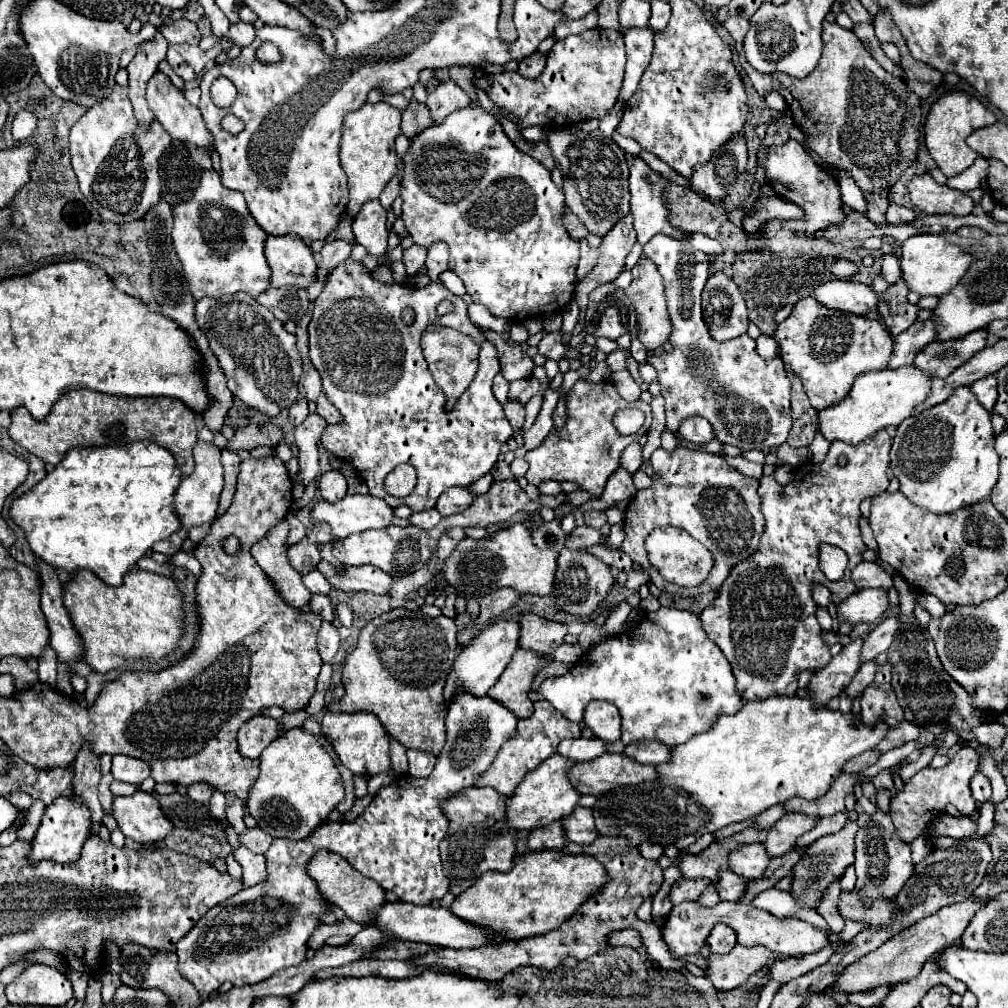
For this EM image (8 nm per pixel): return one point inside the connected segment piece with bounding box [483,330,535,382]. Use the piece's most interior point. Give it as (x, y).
(515, 363)

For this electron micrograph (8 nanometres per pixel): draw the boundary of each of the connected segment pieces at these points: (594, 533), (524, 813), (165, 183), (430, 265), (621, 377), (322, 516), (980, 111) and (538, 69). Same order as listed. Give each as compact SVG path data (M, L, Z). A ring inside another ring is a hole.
M581 526L581 528L575 528L565 538L565 548L569 548L569 550L581 550L581 548L589 548L589 546L599 544L599 540L601 540L601 532L599 530L589 528L589 526Z
M553 754L553 756L549 756L549 760L543 760L533 772L529 772L525 776L525 780L521 780L521 784L515 788L515 794L509 796L505 802L507 826L513 830L533 830L539 826L547 826L549 822L561 820L569 812L573 812L573 808L577 806L577 800L581 796L569 784L569 780L565 776L565 770L569 770L573 764L575 764L573 760Z
M171 140L169 148L159 158L161 196L171 206L189 200L205 168L211 168L211 158L205 148L181 140Z
M437 242L433 244L433 248L429 248L425 274L431 278L431 282L439 282L439 274L447 270L447 260L449 260L449 248L445 248L445 244Z
M628 371L612 373L611 381L613 384L615 384L617 392L619 392L619 394L621 394L625 400L629 400L629 402L635 402L635 400L639 400L641 386L637 386L637 382L634 381Z
M347 494L343 500L331 504L327 500L319 500L311 510L311 522L329 524L331 536L335 540L343 540L349 534L385 528L391 524L393 508L371 494Z
M949 92L949 94L943 94L929 110L929 116L925 120L925 126L923 126L923 132L925 132L925 146L931 154L931 158L937 162L939 170L951 178L951 176L957 176L961 174L963 170L967 170L975 158L977 158L977 152L971 150L965 142L965 138L977 130L977 128L983 128L983 126L991 126L995 124L997 118L995 114L985 108L977 98L969 96L967 92Z
M537 52L537 54L533 54L533 56L529 56L529 58L525 58L525 60L519 62L519 72L525 78L537 78L543 72L545 62L547 62L547 56Z

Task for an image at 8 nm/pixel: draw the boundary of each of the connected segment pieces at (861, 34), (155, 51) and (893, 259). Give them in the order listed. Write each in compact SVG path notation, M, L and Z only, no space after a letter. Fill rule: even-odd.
M855 24L855 26L853 26L853 32L855 32L857 38L865 44L865 48L871 52L871 56L873 56L887 72L891 72L891 74L903 78L901 68L899 68L895 62L891 62L891 60L885 56L885 52L881 50L881 42L877 40L877 36L875 36L871 24Z
M155 36L153 40L147 40L141 44L141 52L127 66L129 100L131 100L135 118L141 124L141 128L149 128L155 122L155 116L149 112L149 108L145 104L145 86L147 86L149 78L157 72L159 62L165 60L167 48L169 48L167 40L163 36Z
M881 254L883 258L883 278L887 284L895 284L901 278L901 268L899 268L899 258L897 254Z

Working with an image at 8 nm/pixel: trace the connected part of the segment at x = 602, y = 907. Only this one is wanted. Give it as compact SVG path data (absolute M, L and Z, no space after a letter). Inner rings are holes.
M597 838L593 844L573 844L567 842L563 846L563 852L567 854L589 854L597 858L605 870L607 870L607 882L603 890L597 890L593 896L589 896L571 918L567 918L559 928L551 930L543 936L533 936L517 942L501 942L501 944L487 944L473 950L453 950L453 948L435 948L429 950L423 956L415 956L409 960L417 968L429 968L429 966L443 966L453 972L461 972L469 978L489 980L489 982L501 982L507 972L519 966L537 966L545 970L553 970L559 966L559 962L567 956L575 956L577 960L585 960L601 950L607 948L607 934L613 930L633 928L643 938L643 946L647 948L648 954L661 964L661 968L681 970L683 960L673 960L669 954L669 948L661 936L660 929L654 922L647 923L637 918L637 908L643 900L653 896L663 884L663 870L655 860L647 860L639 854L637 848L629 846L627 840L605 840ZM619 882L619 888L617 888Z

